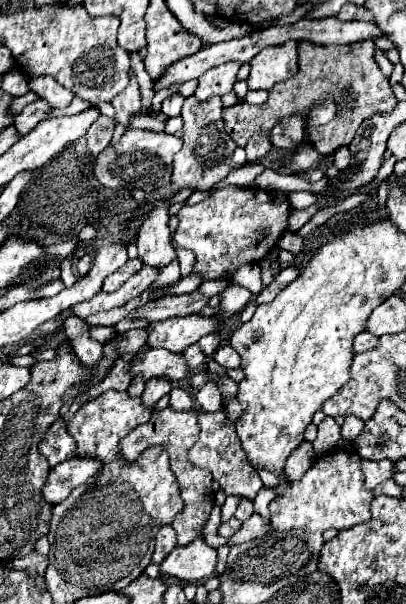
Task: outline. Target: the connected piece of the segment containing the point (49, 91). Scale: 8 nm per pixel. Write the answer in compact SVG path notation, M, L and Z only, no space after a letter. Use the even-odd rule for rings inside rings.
M40 76L40 80L30 80L28 84L30 90L36 92L40 98L44 98L52 108L66 108L74 98L74 94L68 88L64 88L50 76Z

